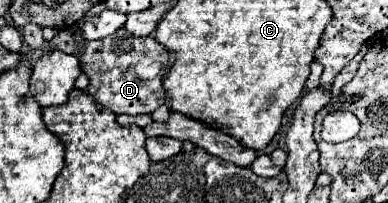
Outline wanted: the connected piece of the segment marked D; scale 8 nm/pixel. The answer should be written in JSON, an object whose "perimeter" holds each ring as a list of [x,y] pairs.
{"perimeter":[[[120,28],[108,38],[84,42],[78,54],[82,72],[90,78],[86,92],[94,102],[114,114],[152,114],[164,104],[162,72],[168,62],[168,52],[154,38],[136,38]]]}

